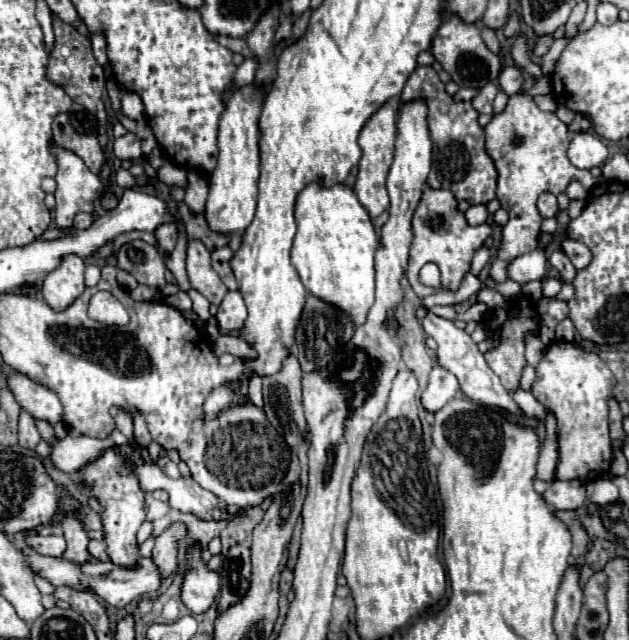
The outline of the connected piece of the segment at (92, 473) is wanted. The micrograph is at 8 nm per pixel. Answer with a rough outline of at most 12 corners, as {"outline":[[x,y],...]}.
{"outline":[[107,450],[79,470],[103,506],[107,552],[135,568],[143,498],[125,458]]}

